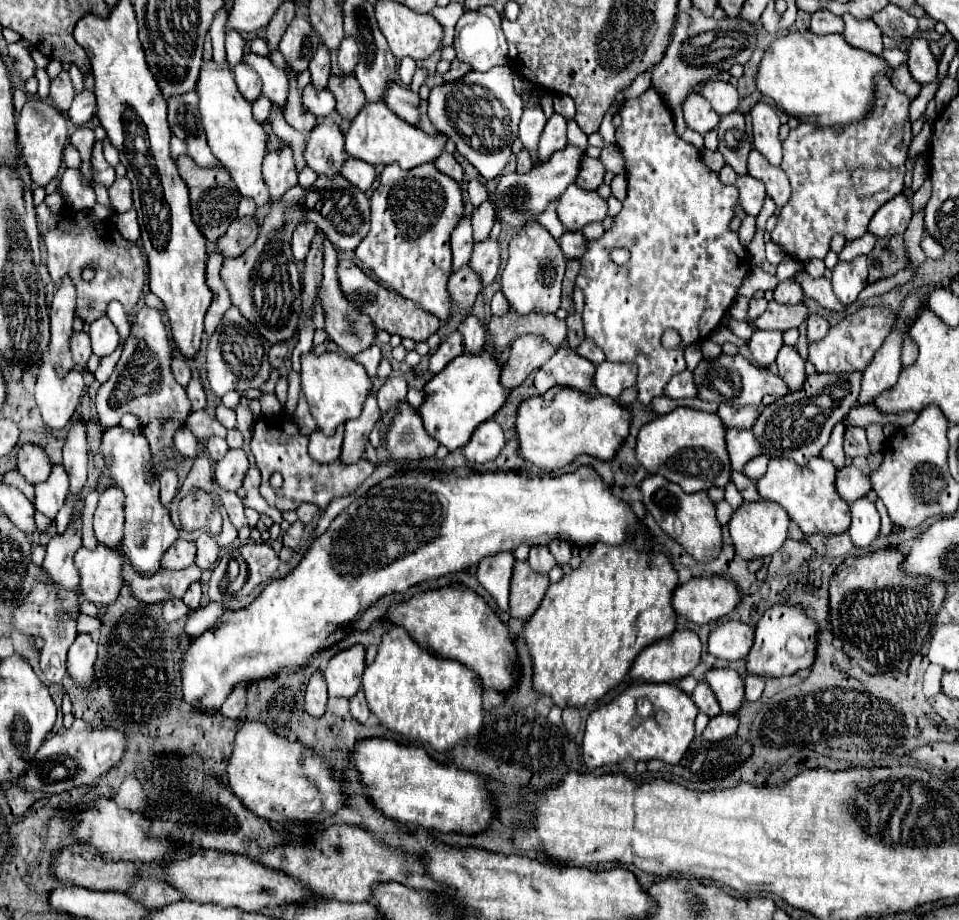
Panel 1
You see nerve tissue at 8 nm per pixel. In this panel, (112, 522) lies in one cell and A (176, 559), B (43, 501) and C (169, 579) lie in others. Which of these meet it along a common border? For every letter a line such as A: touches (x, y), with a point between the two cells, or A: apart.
A: apart
B: apart
C: apart

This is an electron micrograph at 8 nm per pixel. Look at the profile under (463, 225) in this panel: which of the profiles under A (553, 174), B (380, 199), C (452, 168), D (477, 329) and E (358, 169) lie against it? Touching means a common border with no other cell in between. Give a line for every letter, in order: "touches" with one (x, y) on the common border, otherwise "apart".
A: apart
B: touches (450, 242)
C: apart
D: apart
E: apart

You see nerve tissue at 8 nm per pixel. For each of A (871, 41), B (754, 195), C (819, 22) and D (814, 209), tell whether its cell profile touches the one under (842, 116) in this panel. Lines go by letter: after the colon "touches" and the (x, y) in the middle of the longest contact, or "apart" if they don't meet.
A: touches (859, 48)
B: apart
C: touches (822, 34)
D: touches (856, 120)

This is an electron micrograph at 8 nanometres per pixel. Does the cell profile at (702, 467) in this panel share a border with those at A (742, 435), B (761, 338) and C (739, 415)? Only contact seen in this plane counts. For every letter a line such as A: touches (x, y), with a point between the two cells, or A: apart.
A: touches (727, 451)
B: apart
C: touches (721, 420)

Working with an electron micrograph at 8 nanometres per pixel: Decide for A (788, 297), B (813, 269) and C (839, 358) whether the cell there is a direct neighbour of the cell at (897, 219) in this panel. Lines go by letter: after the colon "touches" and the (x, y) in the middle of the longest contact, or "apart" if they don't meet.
A: apart
B: apart
C: apart

